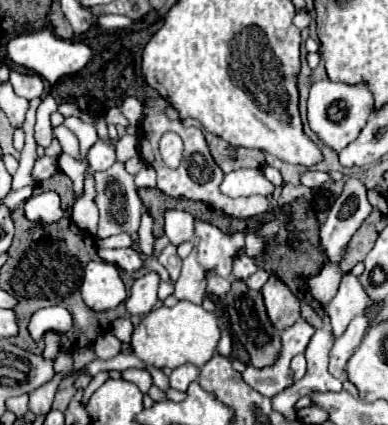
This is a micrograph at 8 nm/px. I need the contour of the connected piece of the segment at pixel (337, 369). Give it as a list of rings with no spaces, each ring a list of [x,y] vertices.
[[[357,315],[347,325],[347,331],[339,339],[335,339],[335,343],[331,347],[331,353],[329,353],[329,373],[333,377],[341,377],[343,375],[343,369],[345,369],[349,357],[361,345],[361,339],[365,335],[367,325],[369,325],[369,319],[365,315]]]

